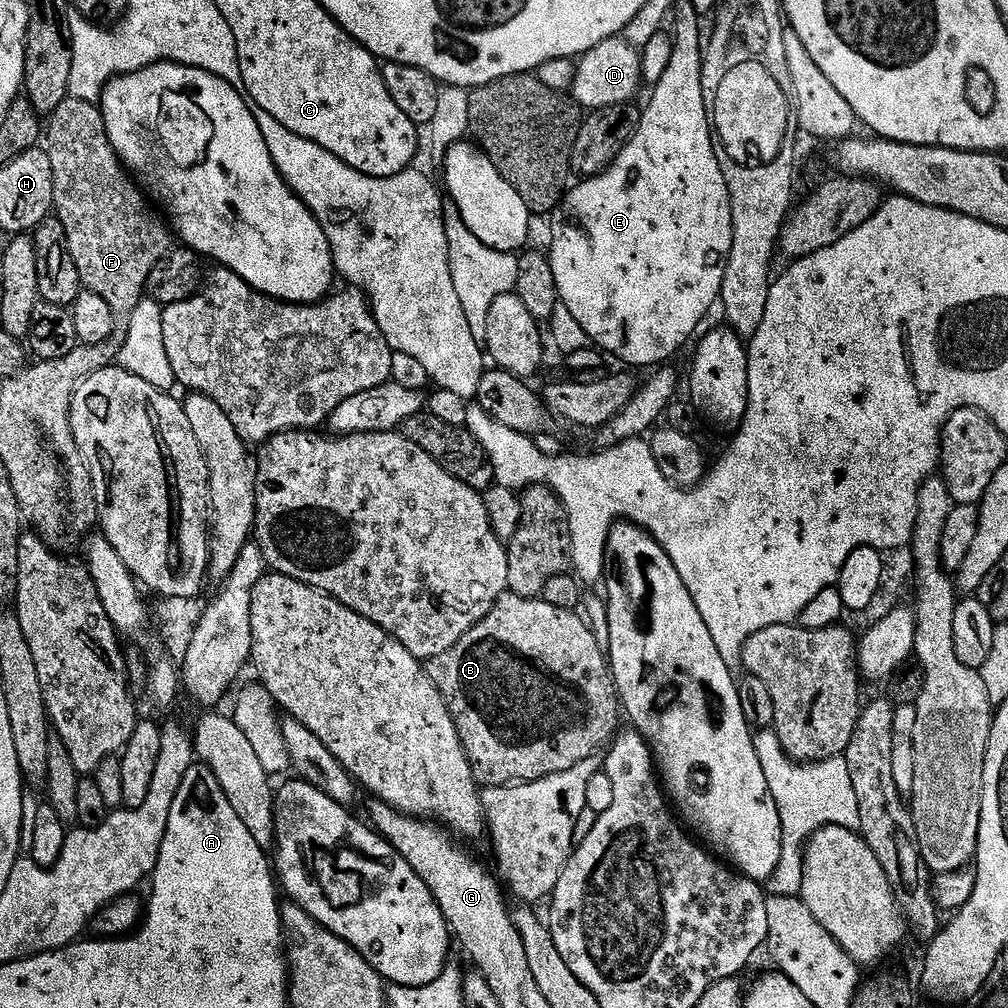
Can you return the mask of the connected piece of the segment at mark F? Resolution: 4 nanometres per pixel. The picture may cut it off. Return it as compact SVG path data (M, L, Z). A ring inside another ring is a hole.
M69 98L62 102L62 106L58 106L58 110L51 117L51 120L52 129L50 129L49 132L47 129L46 132L46 151L52 163L52 169L54 170L54 216L55 219L62 222L62 230L66 230L66 242L70 250L70 258L74 258L74 266L78 266L81 285L83 285L87 291L98 294L98 298L105 300L105 302L110 305L110 310L114 310L116 317L128 318L132 315L132 312L135 311L136 307L140 305L140 301L145 299L145 284L150 277L150 272L154 266L157 266L159 260L170 251L170 244L168 244L168 232L170 236L169 225L165 223L165 221L164 225L163 222L156 217L157 209L150 203L149 197L145 195L139 183L130 175L128 169L121 164L118 154L114 150L114 146L110 146L110 138L106 134L104 115L100 113L97 105Z

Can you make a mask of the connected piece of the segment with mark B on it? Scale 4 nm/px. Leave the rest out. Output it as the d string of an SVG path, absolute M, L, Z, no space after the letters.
M505 592L498 598L498 602L490 610L490 614L486 614L486 618L482 622L475 624L453 648L446 650L446 654L438 654L432 660L427 661L426 667L428 676L434 682L434 686L438 686L438 690L454 718L460 741L472 764L472 773L476 783L484 788L502 788L509 784L541 780L550 774L570 770L574 766L578 766L578 762L593 759L599 748L607 749L621 727L622 705L620 695L616 692L616 683L612 677L606 649L598 646L594 634L588 628L588 621L584 619L583 615L558 610L558 606L550 606L543 598L527 600L513 592Z

